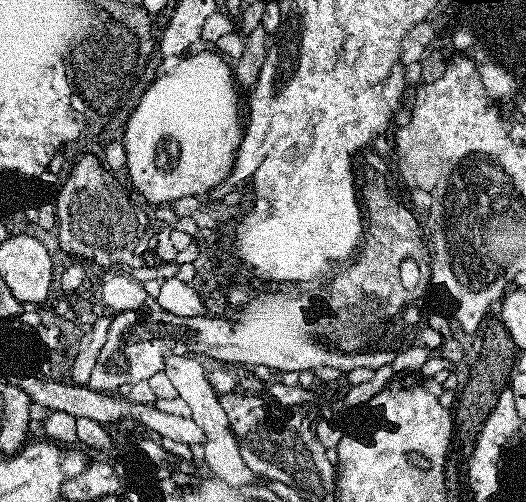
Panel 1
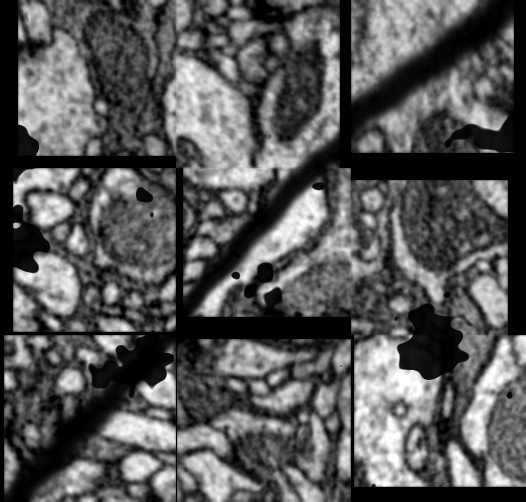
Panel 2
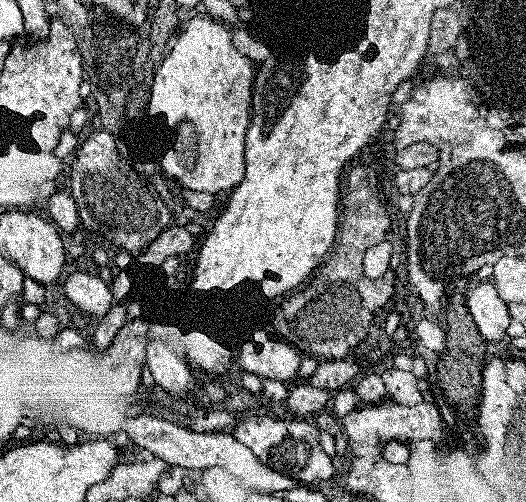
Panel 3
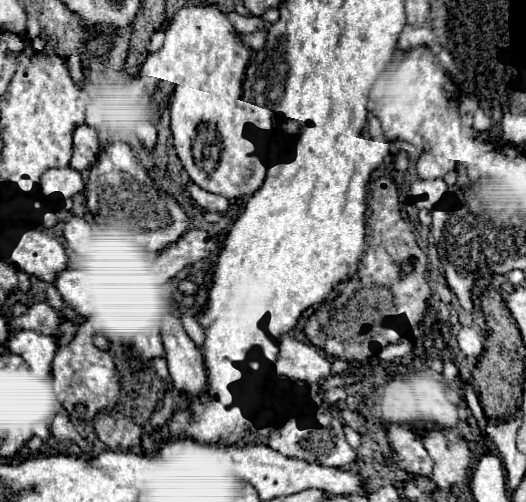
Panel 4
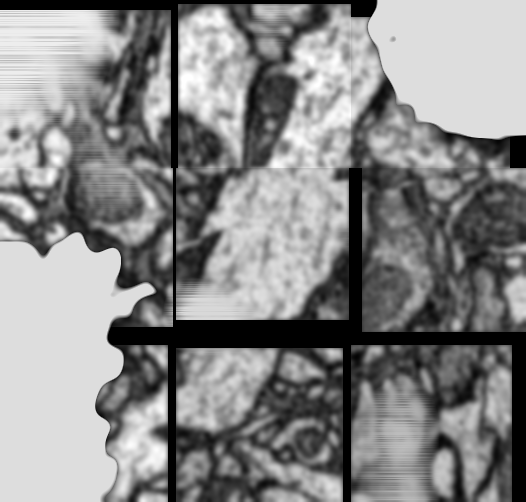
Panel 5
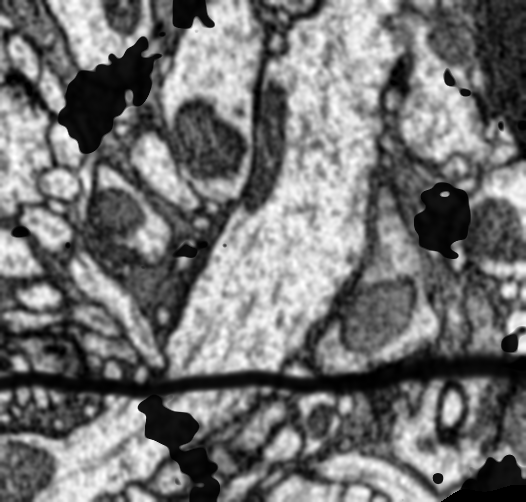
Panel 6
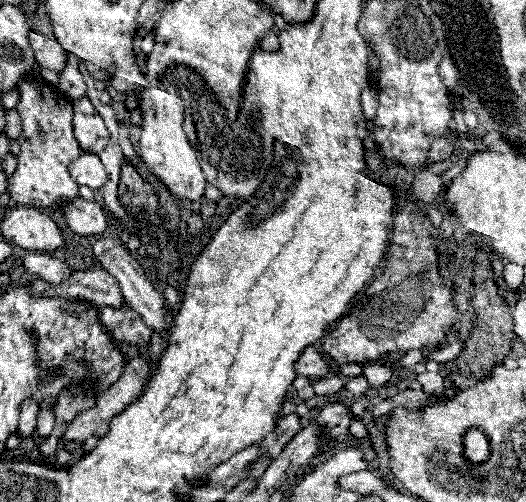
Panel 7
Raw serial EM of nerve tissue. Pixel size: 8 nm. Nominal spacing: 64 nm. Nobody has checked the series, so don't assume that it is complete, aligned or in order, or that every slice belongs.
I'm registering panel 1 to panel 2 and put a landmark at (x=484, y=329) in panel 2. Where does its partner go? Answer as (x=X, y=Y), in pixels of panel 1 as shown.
(x=515, y=348)

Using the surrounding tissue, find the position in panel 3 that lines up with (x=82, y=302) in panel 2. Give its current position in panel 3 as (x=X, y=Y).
(x=70, y=273)

